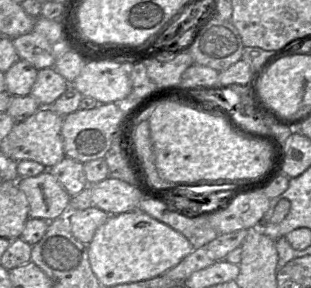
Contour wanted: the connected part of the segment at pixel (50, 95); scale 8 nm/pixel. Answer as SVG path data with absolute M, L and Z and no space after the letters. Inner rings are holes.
M53 67L38 70L36 80L30 90L30 95L40 104L40 107L51 107L67 89L69 83Z

